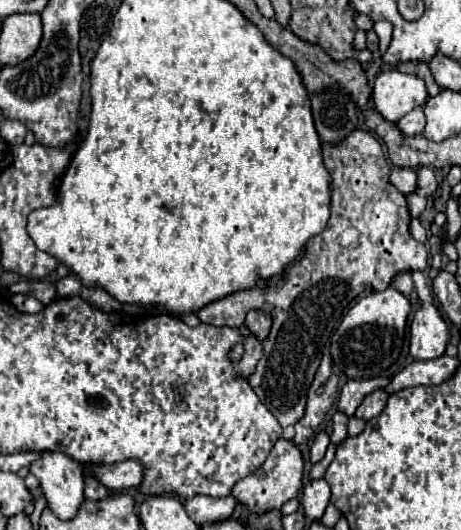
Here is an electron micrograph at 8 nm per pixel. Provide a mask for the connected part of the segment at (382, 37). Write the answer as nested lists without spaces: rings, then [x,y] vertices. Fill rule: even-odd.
[[[379,20],[379,22],[375,22],[373,30],[375,30],[375,34],[379,36],[379,54],[383,54],[383,52],[387,50],[389,42],[391,42],[391,30],[393,30],[393,28],[391,28],[389,22]]]

